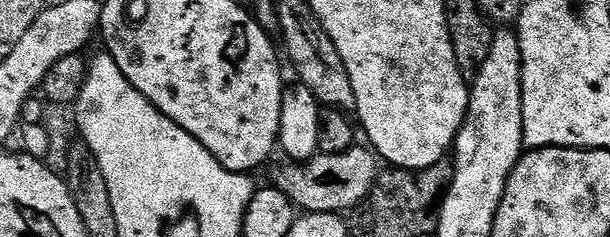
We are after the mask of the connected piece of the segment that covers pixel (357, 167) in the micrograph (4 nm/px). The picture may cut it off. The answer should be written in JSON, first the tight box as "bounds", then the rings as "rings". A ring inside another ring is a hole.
{"bounds":[274,144,381,214],"rings":[[[356,144],[340,154],[316,154],[308,162],[286,164],[275,174],[274,189],[280,190],[283,195],[300,211],[308,214],[337,214],[354,211],[359,203],[367,199],[367,193],[373,188],[376,178],[381,173],[381,162],[366,145]]]}

